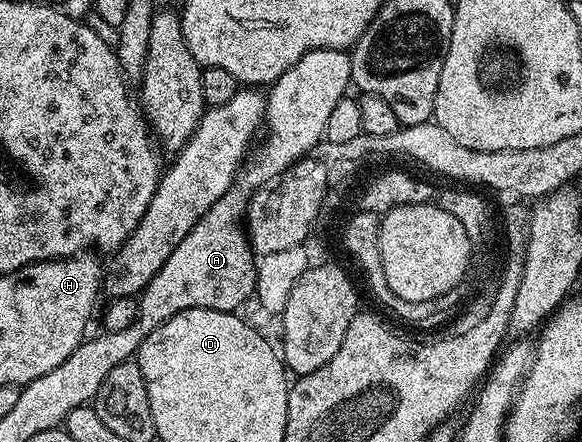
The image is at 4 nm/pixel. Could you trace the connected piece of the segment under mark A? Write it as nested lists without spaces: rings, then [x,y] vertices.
[[[317,49],[305,53],[292,67],[288,67],[288,71],[284,71],[284,75],[280,75],[278,81],[269,86],[268,92],[265,94],[266,120],[264,129],[267,133],[266,138],[264,138],[265,133],[261,138],[261,141],[263,140],[262,150],[255,157],[253,154],[243,164],[240,176],[235,180],[234,186],[223,197],[216,199],[216,203],[212,203],[212,207],[200,218],[196,227],[192,227],[192,231],[188,231],[188,235],[184,235],[184,239],[180,239],[180,243],[172,251],[172,255],[168,255],[164,267],[160,267],[160,271],[156,271],[156,275],[152,275],[149,283],[142,288],[142,292],[137,298],[138,317],[130,324],[129,328],[131,334],[138,333],[139,338],[144,338],[152,331],[156,331],[156,327],[168,323],[168,319],[180,315],[180,311],[189,309],[211,309],[212,311],[233,313],[241,310],[241,305],[255,296],[258,266],[256,254],[250,246],[250,238],[246,235],[244,224],[250,195],[260,188],[269,186],[275,179],[281,178],[291,165],[298,164],[316,147],[318,142],[325,138],[331,112],[335,110],[336,103],[340,103],[347,96],[346,88],[349,90],[351,85],[350,53],[345,49]]]

